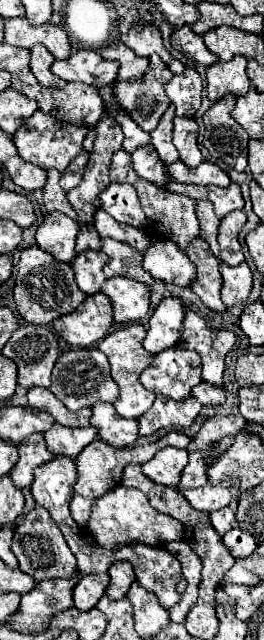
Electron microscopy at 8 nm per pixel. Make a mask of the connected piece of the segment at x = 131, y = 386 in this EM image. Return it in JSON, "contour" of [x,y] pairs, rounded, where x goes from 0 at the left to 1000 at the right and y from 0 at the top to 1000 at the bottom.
{"contour":[[[496,505],[466,514],[428,517],[398,530],[383,530],[375,539],[367,539],[367,545],[383,545],[413,558],[420,589],[451,602],[451,623],[428,633],[436,633],[443,645],[481,652],[481,655],[527,655],[587,627],[587,617],[572,611],[557,611],[527,595],[534,580],[549,580],[549,573],[572,573],[580,558],[587,558],[587,555],[564,555],[564,548],[542,545],[542,530],[549,530],[549,511],[534,505]]]}

